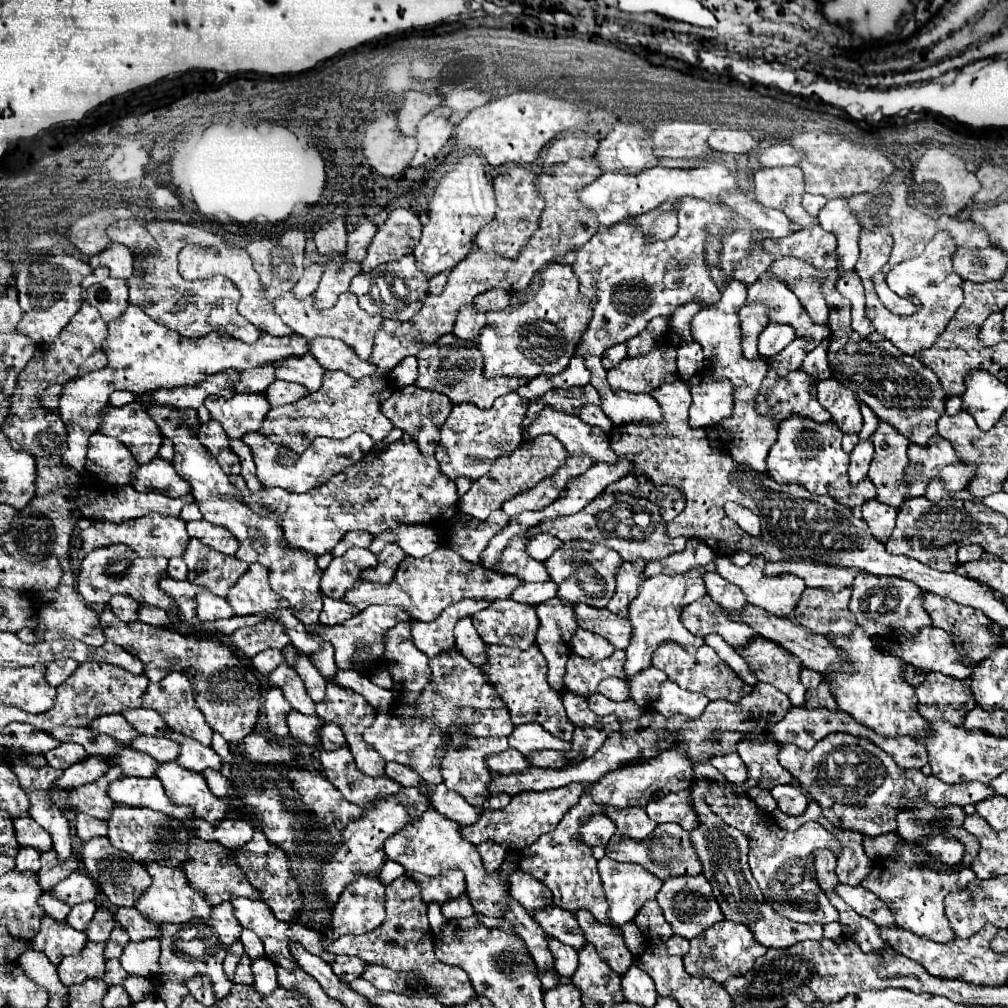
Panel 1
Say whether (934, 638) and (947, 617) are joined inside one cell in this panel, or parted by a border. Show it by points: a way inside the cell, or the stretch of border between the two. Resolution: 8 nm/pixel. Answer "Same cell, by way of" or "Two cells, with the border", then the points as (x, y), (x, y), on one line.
Two cells, with the border (931, 625), (949, 632), (950, 636), (953, 636), (953, 643), (956, 645), (956, 648), (960, 650), (961, 661), (967, 666), (974, 667)

